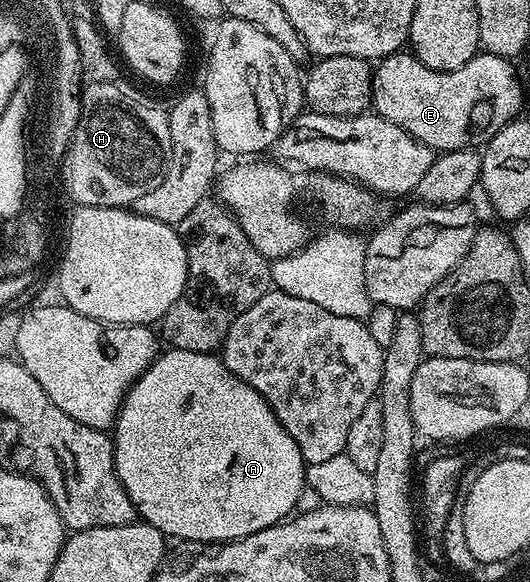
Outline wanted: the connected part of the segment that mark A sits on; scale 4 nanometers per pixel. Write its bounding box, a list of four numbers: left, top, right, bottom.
[112,348,307,546]

